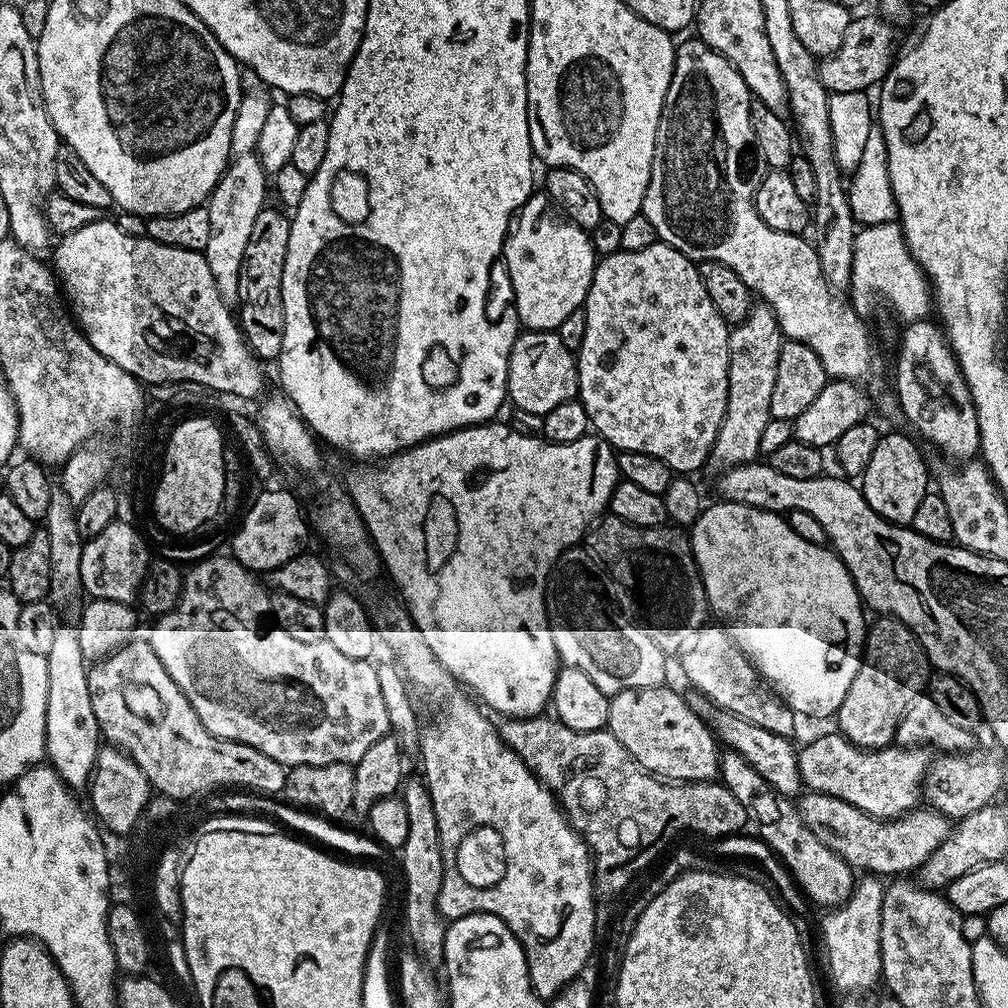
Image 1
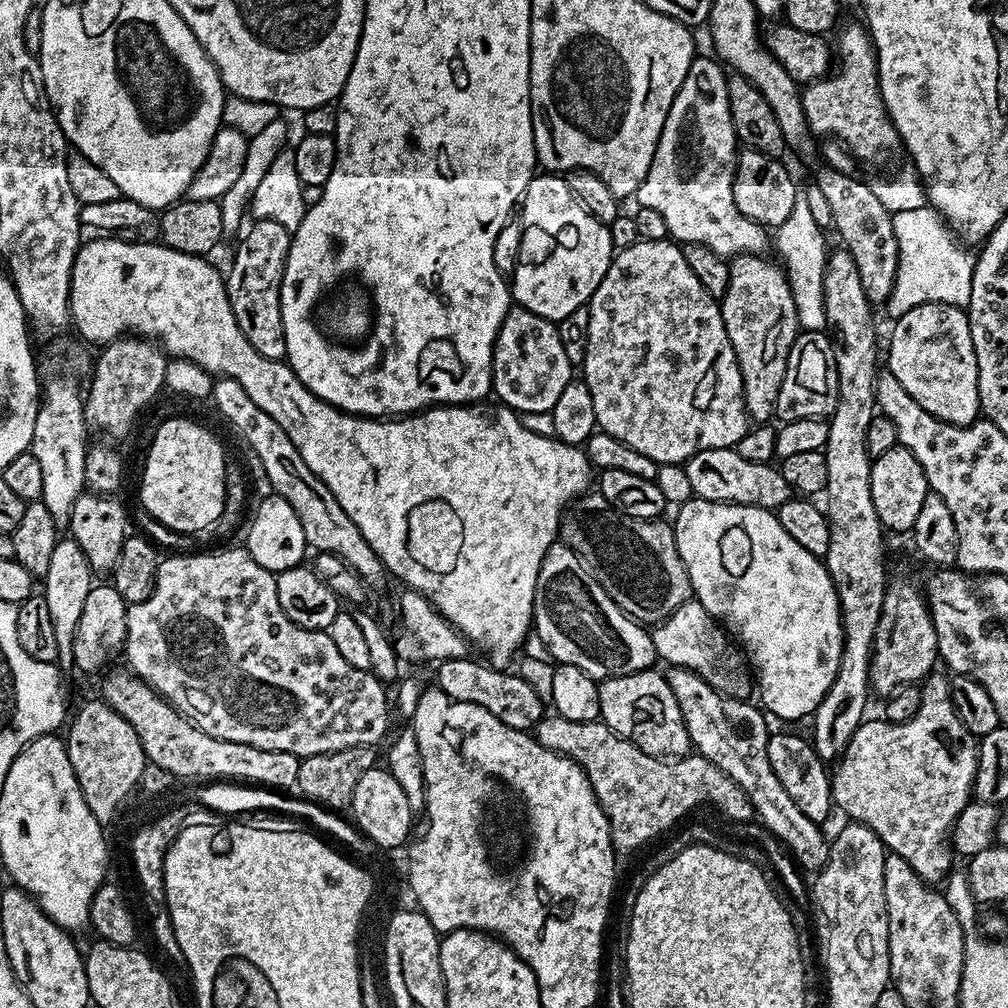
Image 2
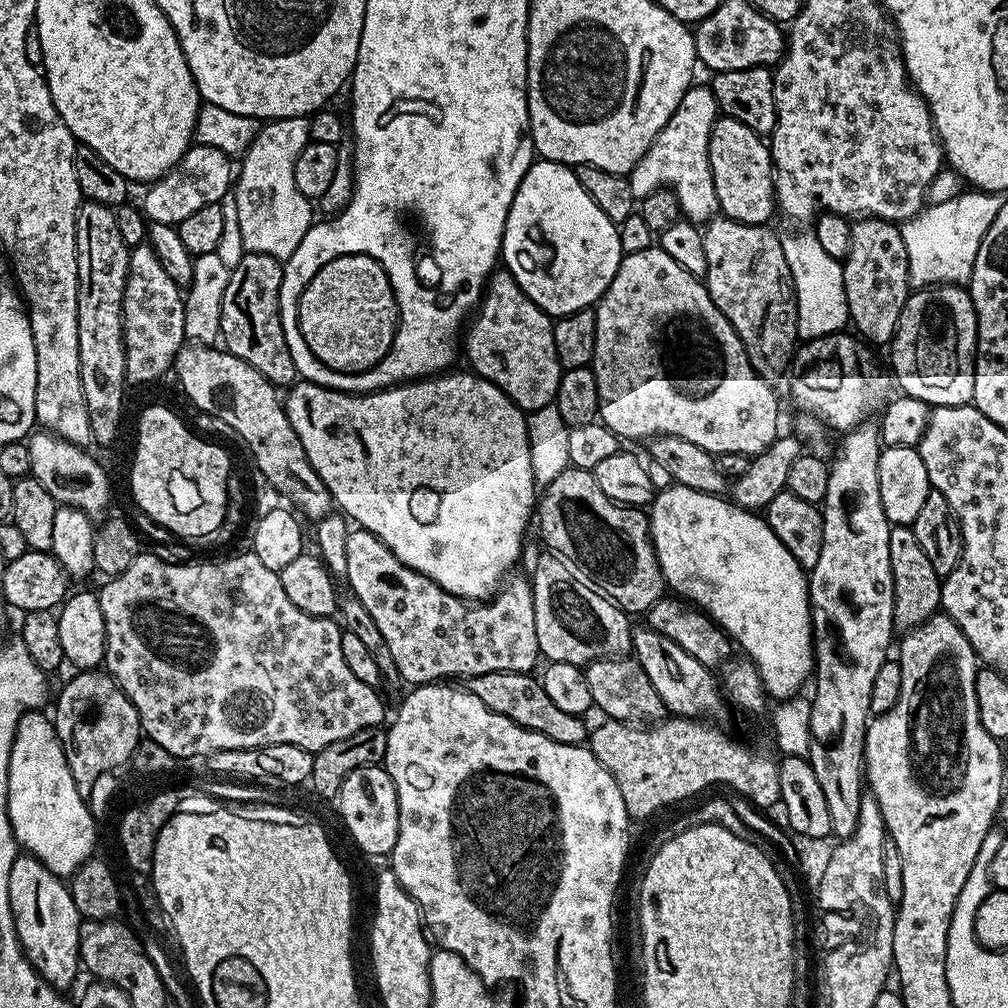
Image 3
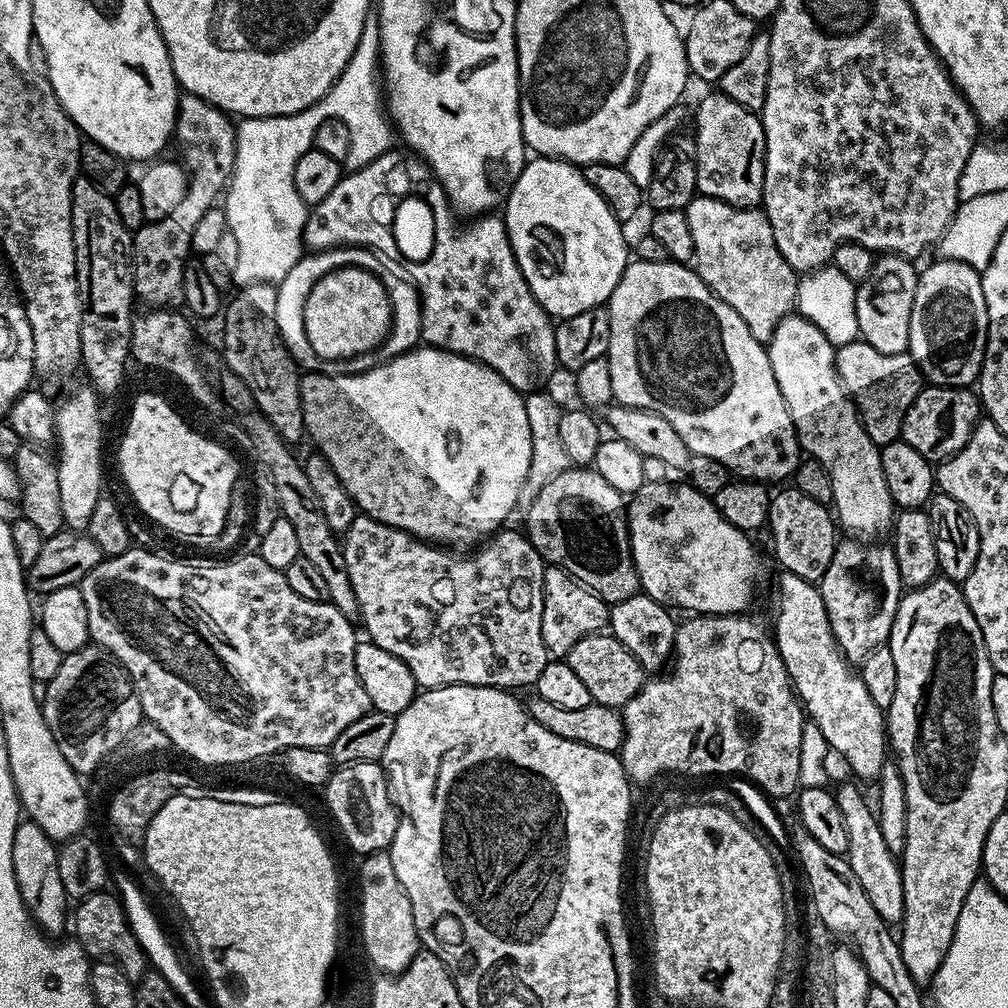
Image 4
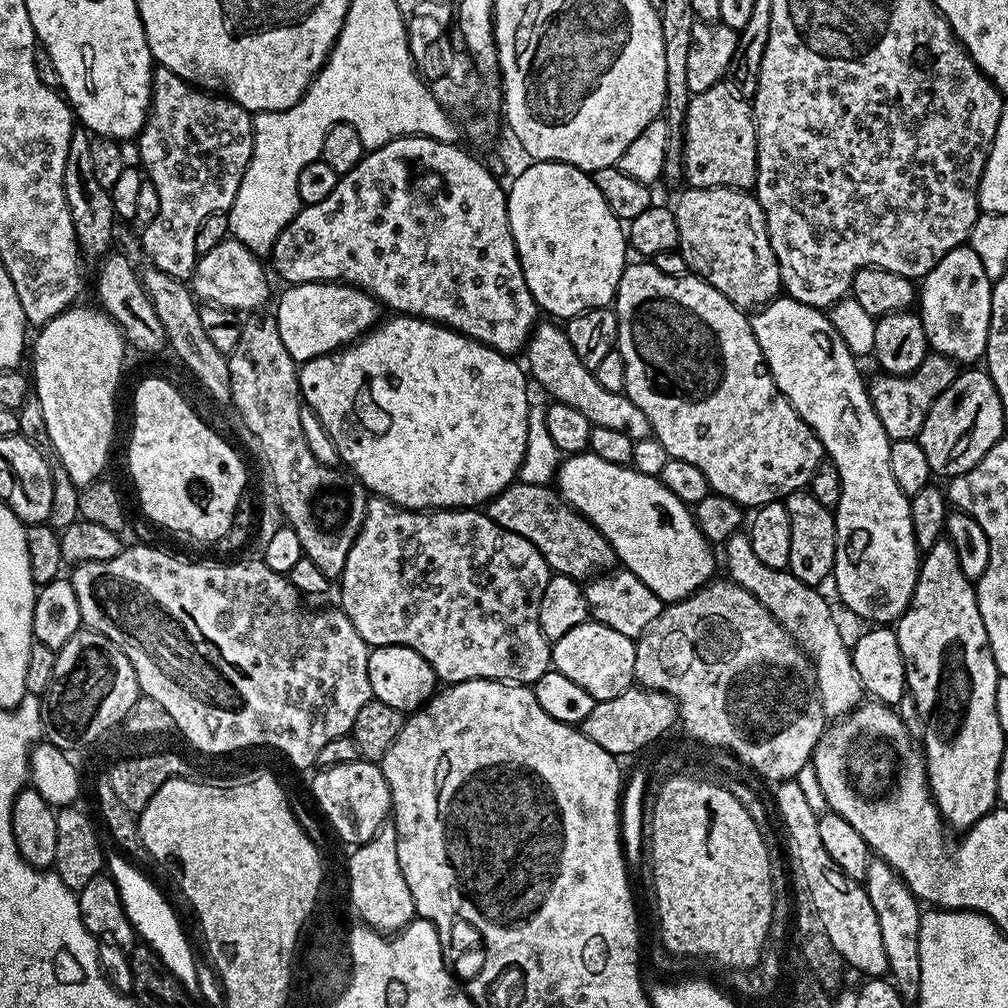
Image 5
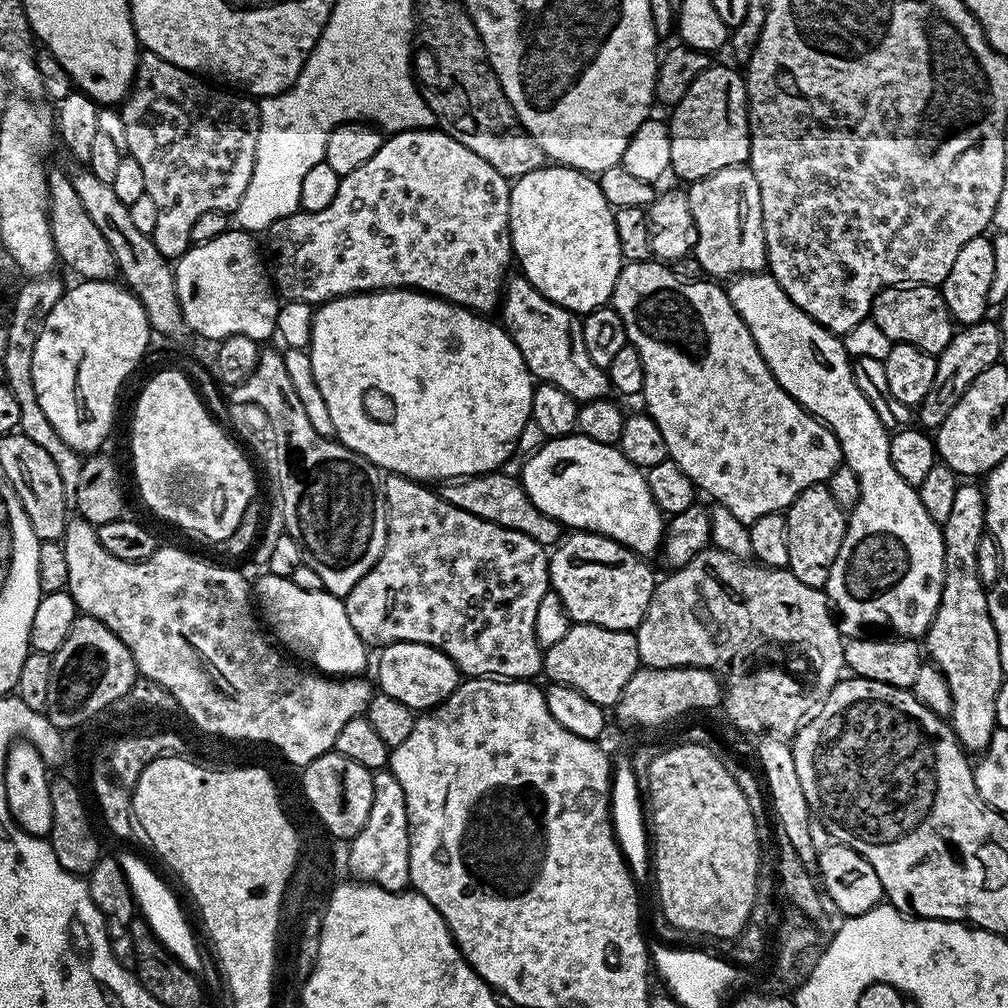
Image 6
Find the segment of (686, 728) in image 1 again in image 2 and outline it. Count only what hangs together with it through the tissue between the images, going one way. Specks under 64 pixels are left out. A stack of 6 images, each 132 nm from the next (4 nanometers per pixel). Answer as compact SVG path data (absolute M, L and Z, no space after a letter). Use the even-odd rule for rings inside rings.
M656 671L610 676L599 681L600 720L614 730L614 734L626 738L646 754L661 758L687 756L693 751L693 746L680 703L674 698L674 690L670 690L667 675Z

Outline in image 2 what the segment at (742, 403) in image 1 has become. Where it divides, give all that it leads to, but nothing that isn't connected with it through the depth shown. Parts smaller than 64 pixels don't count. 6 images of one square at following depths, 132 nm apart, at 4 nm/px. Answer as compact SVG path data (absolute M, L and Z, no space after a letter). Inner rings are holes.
M764 254L731 257L730 282L726 294L718 301L722 322L742 374L744 405L749 417L756 422L773 419L778 390L782 390L782 377L786 374L786 358L798 335L796 307L785 269L775 259L768 258Z

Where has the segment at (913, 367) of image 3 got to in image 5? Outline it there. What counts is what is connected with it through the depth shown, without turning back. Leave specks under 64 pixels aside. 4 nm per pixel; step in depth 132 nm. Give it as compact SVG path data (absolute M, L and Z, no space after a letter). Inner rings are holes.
M971 246L950 250L934 270L922 277L918 288L918 315L931 351L949 356L964 366L971 365L987 353L993 283L986 274L986 266L982 266L982 258L974 254Z

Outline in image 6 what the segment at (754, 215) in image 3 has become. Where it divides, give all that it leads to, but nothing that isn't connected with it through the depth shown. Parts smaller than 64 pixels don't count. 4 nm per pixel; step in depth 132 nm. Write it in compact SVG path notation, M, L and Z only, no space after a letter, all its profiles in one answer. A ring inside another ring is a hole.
M709 63L708 67L690 82L686 94L671 109L670 119L670 158L671 171L677 172L684 182L701 180L723 168L735 168L743 165L752 155L752 131L748 129L748 85L745 77L724 64Z

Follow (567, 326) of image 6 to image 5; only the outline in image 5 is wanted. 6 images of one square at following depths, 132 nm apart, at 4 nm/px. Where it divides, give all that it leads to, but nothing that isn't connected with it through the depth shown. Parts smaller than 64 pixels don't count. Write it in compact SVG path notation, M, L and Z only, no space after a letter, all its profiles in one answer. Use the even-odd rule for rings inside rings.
M537 323L532 329L532 339L524 351L525 358L528 358L526 366L533 381L537 381L552 396L550 398L553 401L579 410L592 423L593 428L619 430L633 442L651 436L652 427L646 414L642 414L642 410L638 410L638 406L634 406L634 402L630 402L623 392L602 390L602 385L596 381L595 371L582 366L578 354L574 353L567 331L561 325L560 328L556 325L559 323L548 323L552 324Z

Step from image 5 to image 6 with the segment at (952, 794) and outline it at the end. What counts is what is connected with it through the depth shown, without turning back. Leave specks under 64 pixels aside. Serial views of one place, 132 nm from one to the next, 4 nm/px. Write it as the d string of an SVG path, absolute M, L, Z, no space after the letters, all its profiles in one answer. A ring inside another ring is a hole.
M964 482L954 494L954 503L950 518L942 525L944 533L944 585L938 610L928 625L926 652L932 655L931 663L939 668L949 686L952 699L950 723L960 740L961 748L972 754L979 754L987 748L992 733L996 731L994 718L994 698L998 695L998 686L1005 675L998 654L998 634L994 622L988 613L988 594L986 585L978 578L978 542L986 534L984 527L984 490L979 483Z

